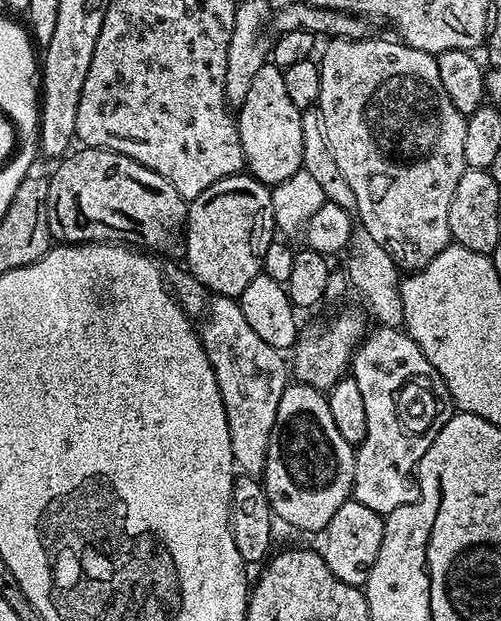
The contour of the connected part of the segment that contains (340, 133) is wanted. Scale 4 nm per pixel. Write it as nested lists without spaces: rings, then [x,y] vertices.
[[[332,38],[327,41],[328,45],[323,48],[318,56],[320,66],[320,98],[318,101],[318,111],[320,113],[320,125],[324,128],[326,146],[338,165],[338,170],[342,178],[346,178],[346,183],[350,190],[354,190],[356,199],[355,215],[358,218],[359,227],[370,230],[370,235],[374,237],[374,242],[382,246],[390,254],[390,258],[395,262],[396,267],[405,273],[411,274],[424,268],[442,250],[446,250],[452,235],[450,234],[450,198],[454,198],[454,189],[458,187],[458,178],[462,178],[465,170],[464,155],[462,154],[462,141],[466,139],[467,119],[450,102],[446,89],[442,87],[442,78],[438,75],[438,62],[431,52],[414,50],[410,45],[392,40],[341,40]]]

